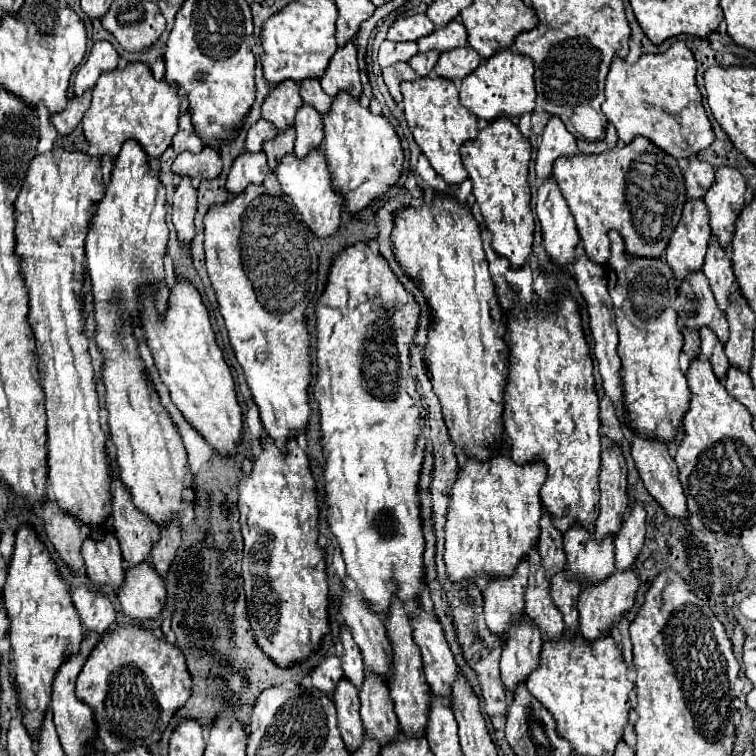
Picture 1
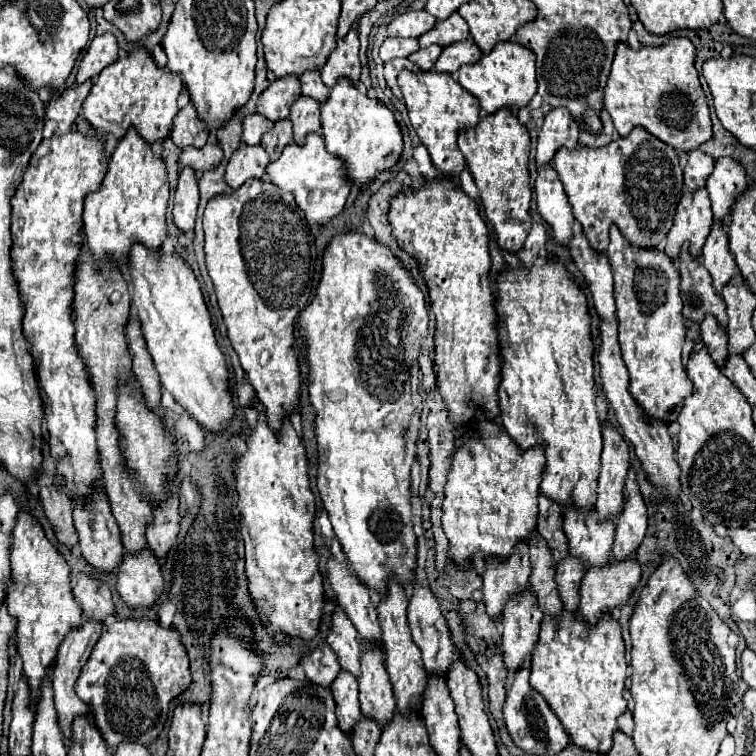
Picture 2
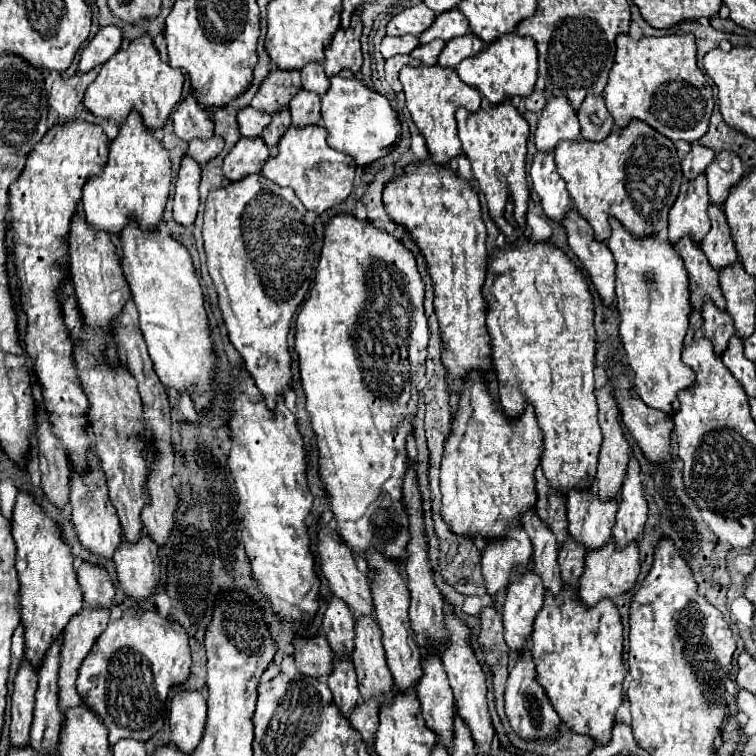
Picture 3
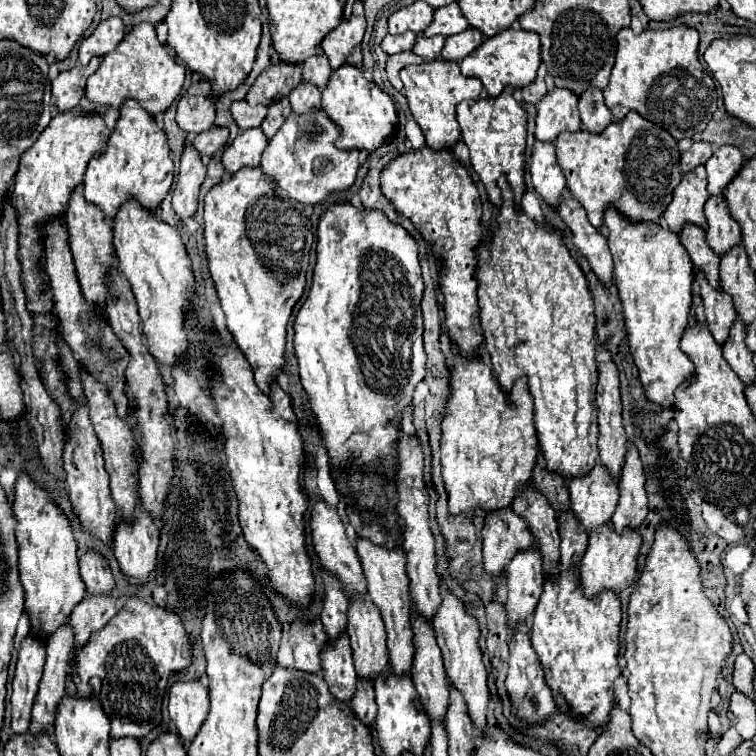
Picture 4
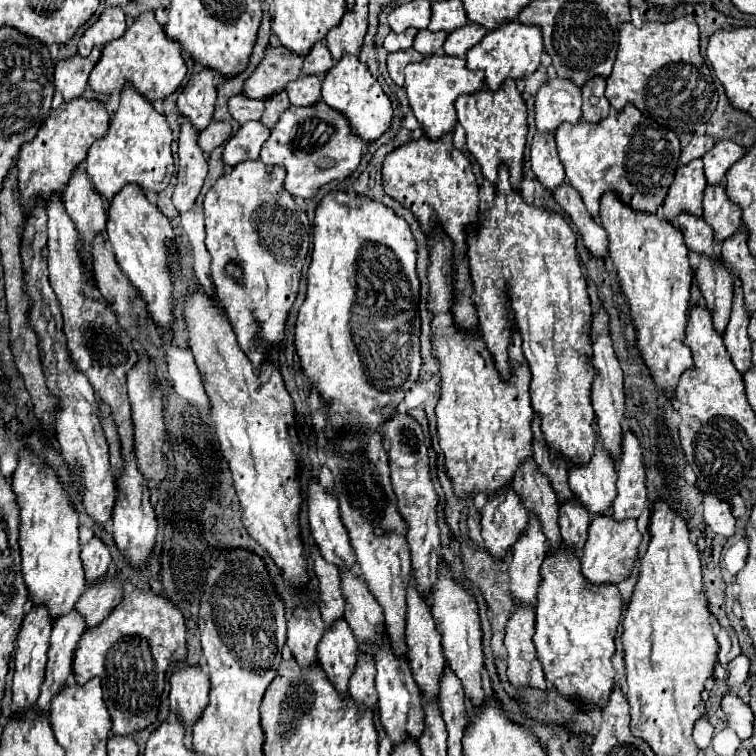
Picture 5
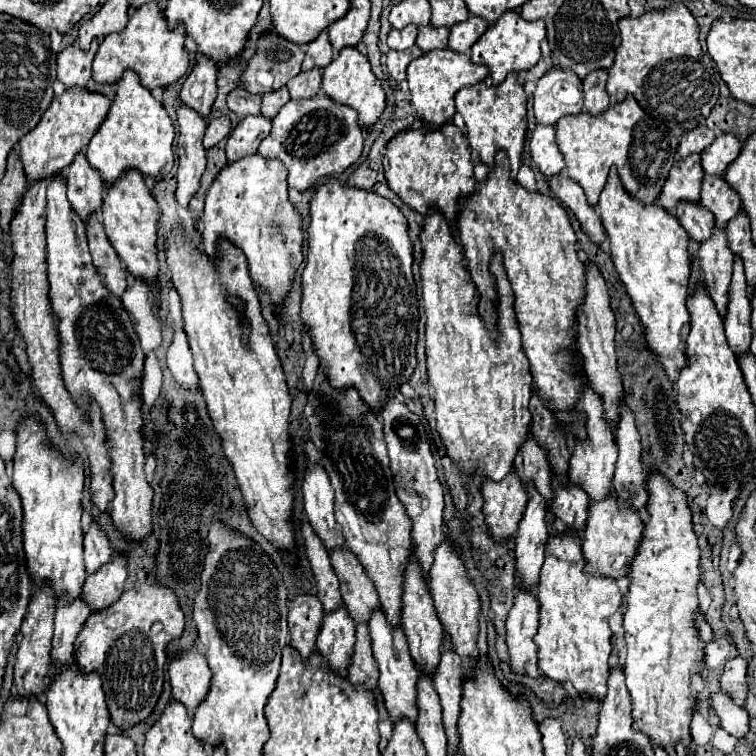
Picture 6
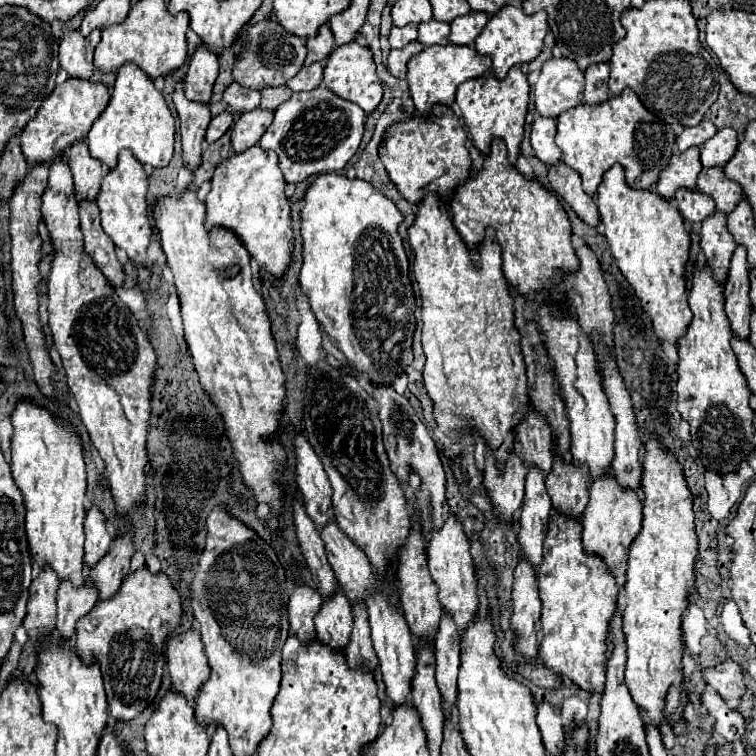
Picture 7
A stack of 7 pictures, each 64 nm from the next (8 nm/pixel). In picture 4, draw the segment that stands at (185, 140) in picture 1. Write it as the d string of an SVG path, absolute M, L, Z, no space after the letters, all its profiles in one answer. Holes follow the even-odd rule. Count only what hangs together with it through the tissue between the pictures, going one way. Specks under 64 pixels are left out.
M206 80L192 84L180 98L176 124L186 134L200 134L214 126L214 100L210 98L210 84Z

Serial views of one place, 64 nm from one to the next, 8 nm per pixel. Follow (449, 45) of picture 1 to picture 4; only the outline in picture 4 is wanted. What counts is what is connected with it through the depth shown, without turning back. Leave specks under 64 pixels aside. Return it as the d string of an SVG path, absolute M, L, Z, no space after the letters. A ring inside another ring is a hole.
M450 4L450 6L444 6L444 8L438 8L434 12L434 20L432 24L424 30L424 36L454 36L454 34L460 34L468 28L468 20L462 16L462 10L458 8L458 4Z

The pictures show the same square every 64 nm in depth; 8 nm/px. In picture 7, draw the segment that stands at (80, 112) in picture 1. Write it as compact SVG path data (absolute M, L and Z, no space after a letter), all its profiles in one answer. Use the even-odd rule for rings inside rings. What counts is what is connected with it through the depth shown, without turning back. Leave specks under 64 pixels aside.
M72 30L60 42L60 68L66 70L70 78L88 80L94 72L92 56L98 42L100 42L100 30L94 30L88 38L84 38L80 30Z

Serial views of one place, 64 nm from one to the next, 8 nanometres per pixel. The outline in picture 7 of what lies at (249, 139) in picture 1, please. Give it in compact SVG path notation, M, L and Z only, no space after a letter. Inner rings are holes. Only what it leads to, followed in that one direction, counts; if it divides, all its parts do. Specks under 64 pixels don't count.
M234 82L226 88L224 100L232 112L244 114L244 112L250 112L260 106L260 92L250 90L250 88L242 88L240 84Z

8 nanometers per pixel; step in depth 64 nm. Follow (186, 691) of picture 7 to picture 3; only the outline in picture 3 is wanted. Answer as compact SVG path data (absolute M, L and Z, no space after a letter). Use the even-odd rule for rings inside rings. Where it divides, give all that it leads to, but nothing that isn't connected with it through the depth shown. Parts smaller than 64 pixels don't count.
M182 692L172 698L170 704L170 728L172 744L184 752L194 752L198 740L202 740L206 724L206 696L202 692Z

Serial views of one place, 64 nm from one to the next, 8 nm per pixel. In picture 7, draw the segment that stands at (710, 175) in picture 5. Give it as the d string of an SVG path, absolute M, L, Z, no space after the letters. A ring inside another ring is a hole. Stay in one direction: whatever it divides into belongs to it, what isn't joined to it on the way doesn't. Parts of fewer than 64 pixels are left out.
M732 128L718 130L716 136L712 136L710 140L706 140L700 146L702 166L704 168L724 166L734 156L734 150L736 148L738 148L738 134Z

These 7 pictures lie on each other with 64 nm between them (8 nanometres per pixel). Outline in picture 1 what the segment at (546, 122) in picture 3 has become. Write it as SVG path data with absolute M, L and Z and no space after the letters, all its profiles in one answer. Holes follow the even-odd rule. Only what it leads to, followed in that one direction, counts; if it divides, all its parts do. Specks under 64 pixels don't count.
M556 116L550 118L550 122L544 128L542 142L538 146L538 156L536 156L536 176L538 180L546 180L552 176L552 164L554 160L566 156L576 156L576 138L566 130L564 122Z

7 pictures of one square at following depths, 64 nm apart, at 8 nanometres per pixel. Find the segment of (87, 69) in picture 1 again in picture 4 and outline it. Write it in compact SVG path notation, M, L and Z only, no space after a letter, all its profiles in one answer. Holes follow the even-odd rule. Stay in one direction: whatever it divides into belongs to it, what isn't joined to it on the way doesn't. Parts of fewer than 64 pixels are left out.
M108 18L92 32L90 38L82 40L80 44L80 64L88 64L92 56L106 56L110 54L124 38L124 24L120 18Z

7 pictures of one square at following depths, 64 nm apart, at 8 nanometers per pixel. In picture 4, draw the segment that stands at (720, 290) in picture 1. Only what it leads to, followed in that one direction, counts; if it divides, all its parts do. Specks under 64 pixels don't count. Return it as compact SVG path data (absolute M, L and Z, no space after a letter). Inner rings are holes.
M710 196L706 202L706 242L710 244L710 250L716 256L724 256L732 246L740 242L740 226L736 220L732 220L726 200L722 196Z

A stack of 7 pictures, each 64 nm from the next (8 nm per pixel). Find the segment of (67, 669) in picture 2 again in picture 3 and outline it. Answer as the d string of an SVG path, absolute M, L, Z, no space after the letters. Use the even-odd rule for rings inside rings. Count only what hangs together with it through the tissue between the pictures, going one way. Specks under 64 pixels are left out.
M82 608L80 614L76 614L70 624L66 626L66 632L64 632L64 638L62 638L62 646L60 646L60 670L58 670L58 708L62 710L62 714L68 710L68 708L74 708L74 706L80 706L82 700L76 692L76 676L78 676L78 666L82 664L82 660L88 656L90 648L94 646L94 642L98 640L98 636L106 630L108 626L108 616L110 612L108 610L102 610L102 608Z

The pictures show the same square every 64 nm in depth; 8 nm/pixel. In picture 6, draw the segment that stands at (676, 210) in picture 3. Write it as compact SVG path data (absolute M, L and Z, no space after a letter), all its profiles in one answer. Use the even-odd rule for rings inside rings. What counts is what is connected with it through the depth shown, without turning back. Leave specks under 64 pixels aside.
M690 154L688 158L678 160L672 166L670 176L656 204L674 212L674 208L678 206L678 200L700 200L698 192L702 186L702 176L704 176L704 170L698 154Z

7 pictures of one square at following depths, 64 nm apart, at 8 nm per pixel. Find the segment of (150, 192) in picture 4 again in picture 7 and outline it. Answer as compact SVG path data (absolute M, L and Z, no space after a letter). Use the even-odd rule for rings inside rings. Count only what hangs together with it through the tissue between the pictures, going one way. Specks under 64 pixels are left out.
M124 64L118 70L116 84L112 88L112 98L100 118L94 122L94 128L88 134L90 156L96 156L108 170L118 164L120 150L130 150L140 164L152 168L168 166L174 152L174 134L176 122L164 102L162 92L158 92L148 76L136 64Z

